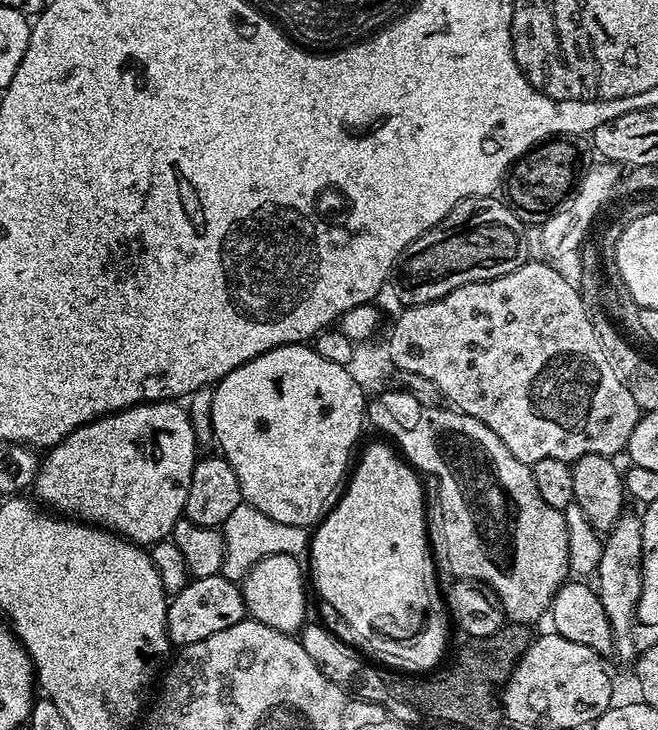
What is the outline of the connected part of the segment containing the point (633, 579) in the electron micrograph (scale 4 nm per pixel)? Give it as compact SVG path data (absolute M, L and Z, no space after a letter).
M625 514L603 537L604 549L594 573L594 587L600 596L602 610L610 618L610 630L615 655L628 662L635 661L638 655L636 640L632 631L638 628L636 607L642 592L642 519L639 515Z

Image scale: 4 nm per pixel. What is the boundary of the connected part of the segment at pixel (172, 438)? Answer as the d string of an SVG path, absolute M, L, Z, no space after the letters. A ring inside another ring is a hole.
M157 400L136 404L132 408L123 408L120 412L112 412L108 416L99 416L97 420L84 424L78 430L74 430L66 436L62 442L58 442L53 448L47 449L46 455L40 461L40 469L36 475L34 493L36 492L37 497L35 496L35 499L41 505L49 504L56 512L64 512L60 514L71 514L81 522L95 524L98 528L107 528L108 531L116 533L117 536L123 536L125 540L131 543L151 546L162 539L171 537L172 528L183 517L186 494L190 494L190 478L198 459L196 448L198 449L198 441L194 434L194 426L190 422L187 407L183 403Z

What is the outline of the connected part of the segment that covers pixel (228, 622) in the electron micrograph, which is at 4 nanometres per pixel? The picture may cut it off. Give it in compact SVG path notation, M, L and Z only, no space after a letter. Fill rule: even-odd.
M221 575L192 578L177 596L169 599L166 630L173 645L183 646L202 642L202 638L210 638L210 634L218 634L218 630L230 630L230 626L238 626L238 622L245 619L244 594L237 581Z

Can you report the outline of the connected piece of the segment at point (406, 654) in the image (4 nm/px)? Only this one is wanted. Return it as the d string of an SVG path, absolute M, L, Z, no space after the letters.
M383 442L384 444L372 444L368 449L365 450L364 453L359 456L355 461L354 467L351 469L350 475L347 477L346 483L343 485L342 491L338 497L338 499L333 503L330 511L321 519L320 523L315 525L314 535L310 540L310 556L312 552L312 572L310 568L310 576L316 579L316 588L320 591L320 596L325 600L326 603L329 604L330 607L333 608L334 611L337 612L338 615L341 616L342 619L345 620L346 623L349 624L350 627L353 628L354 631L357 632L358 635L361 636L364 640L369 640L370 643L373 644L374 647L377 648L380 652L385 652L388 656L393 656L396 660L401 660L404 664L409 664L412 668L424 668L420 670L431 670L437 665L441 663L445 659L444 651L448 648L448 628L450 629L450 617L448 615L448 609L444 607L444 597L442 595L442 580L440 584L440 580L436 577L436 564L432 561L432 548L428 545L428 524L424 521L424 488L420 485L420 480L418 477L417 469L413 468L411 464L408 463L407 460L404 459L403 455L391 443Z

